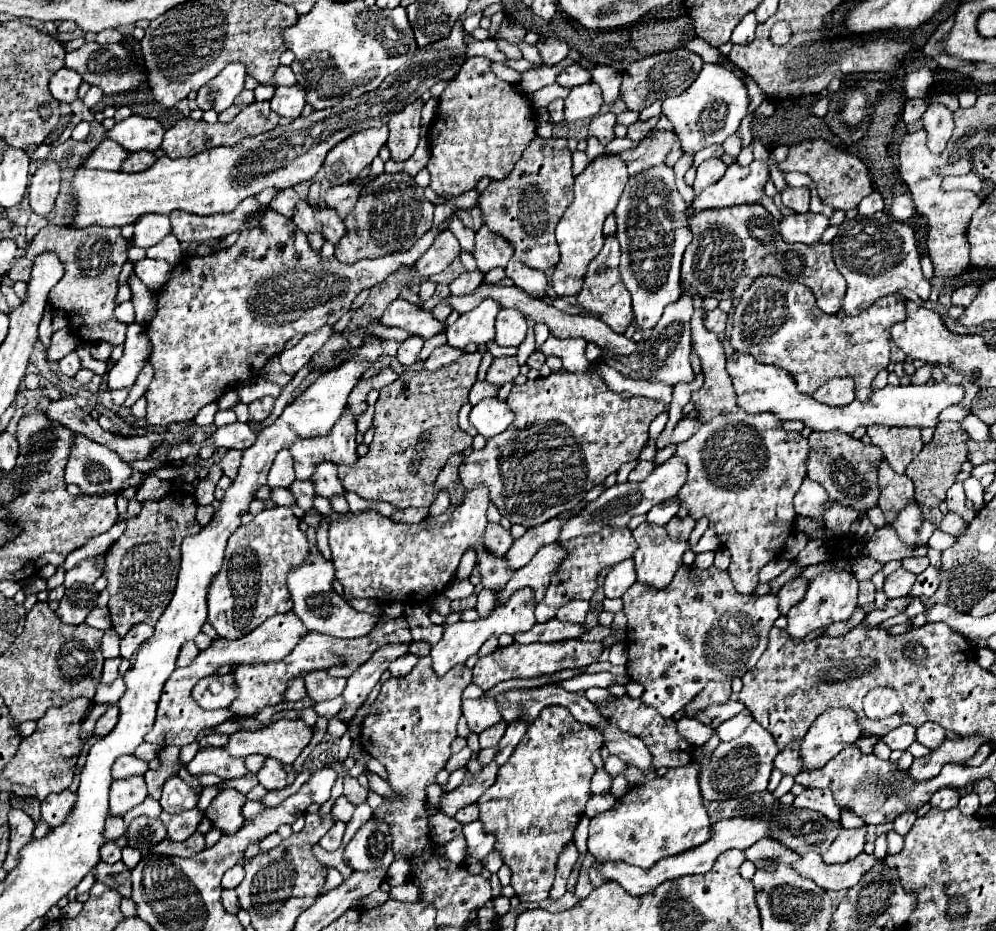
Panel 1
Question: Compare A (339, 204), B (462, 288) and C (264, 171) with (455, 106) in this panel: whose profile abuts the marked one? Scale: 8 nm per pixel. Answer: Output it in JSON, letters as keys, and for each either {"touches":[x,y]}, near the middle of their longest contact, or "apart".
{"A":"apart","B":"apart","C":{"touches":[457,72]}}

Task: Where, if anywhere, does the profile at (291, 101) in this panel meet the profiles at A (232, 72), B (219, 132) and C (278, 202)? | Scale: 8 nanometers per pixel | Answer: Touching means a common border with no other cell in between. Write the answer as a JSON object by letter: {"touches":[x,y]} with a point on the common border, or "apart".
{"A":"apart","B":{"touches":[273,109]},"C":"apart"}

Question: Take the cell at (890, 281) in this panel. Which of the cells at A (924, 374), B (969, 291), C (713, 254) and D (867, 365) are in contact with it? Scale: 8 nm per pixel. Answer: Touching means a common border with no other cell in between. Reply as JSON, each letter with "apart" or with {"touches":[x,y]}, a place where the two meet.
{"A":"apart","B":"apart","C":{"touches":[839,272]},"D":{"touches":[872,302]}}

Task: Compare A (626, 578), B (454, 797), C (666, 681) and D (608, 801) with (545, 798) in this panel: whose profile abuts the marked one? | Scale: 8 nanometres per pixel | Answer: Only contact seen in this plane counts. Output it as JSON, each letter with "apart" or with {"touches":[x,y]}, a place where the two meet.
{"A":"apart","B":{"touches":[489,787]},"C":"apart","D":{"touches":[587,803]}}

